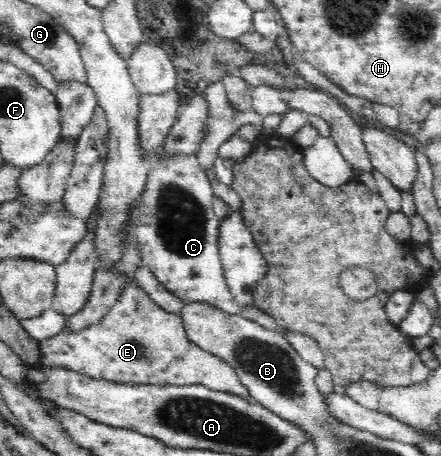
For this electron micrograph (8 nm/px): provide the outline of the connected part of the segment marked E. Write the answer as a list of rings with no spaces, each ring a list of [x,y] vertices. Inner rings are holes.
[[[129,278],[115,304],[111,310],[101,319],[100,323],[83,329],[81,332],[71,333],[65,330],[51,338],[39,341],[42,352],[43,367],[51,370],[54,367],[63,367],[85,373],[93,379],[104,379],[122,384],[139,384],[147,386],[189,386],[193,384],[203,384],[215,392],[227,392],[250,404],[257,404],[251,397],[251,393],[237,373],[227,362],[219,356],[211,354],[197,344],[191,342],[187,336],[180,313],[172,313],[163,310],[150,296],[143,290],[139,283],[133,278]]]

